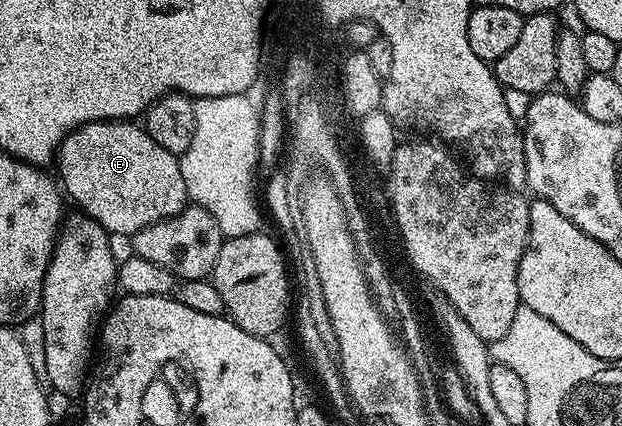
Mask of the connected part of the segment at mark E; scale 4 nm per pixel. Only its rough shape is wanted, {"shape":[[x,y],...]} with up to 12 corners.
{"shape":[[138,122],[80,125],[61,191],[115,237],[188,204],[179,157]]}

